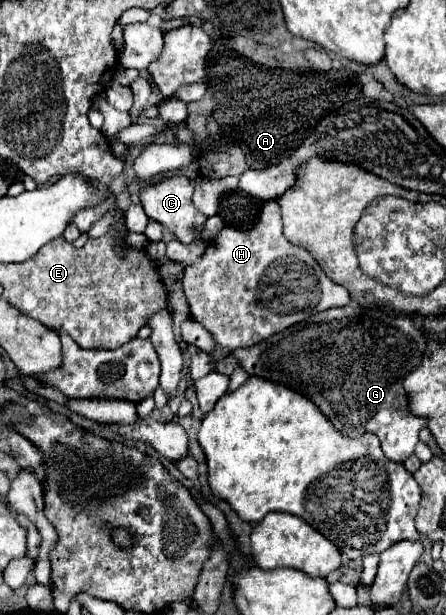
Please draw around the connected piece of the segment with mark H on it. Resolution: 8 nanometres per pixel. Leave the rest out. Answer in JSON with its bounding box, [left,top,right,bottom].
[182,200,350,366]

